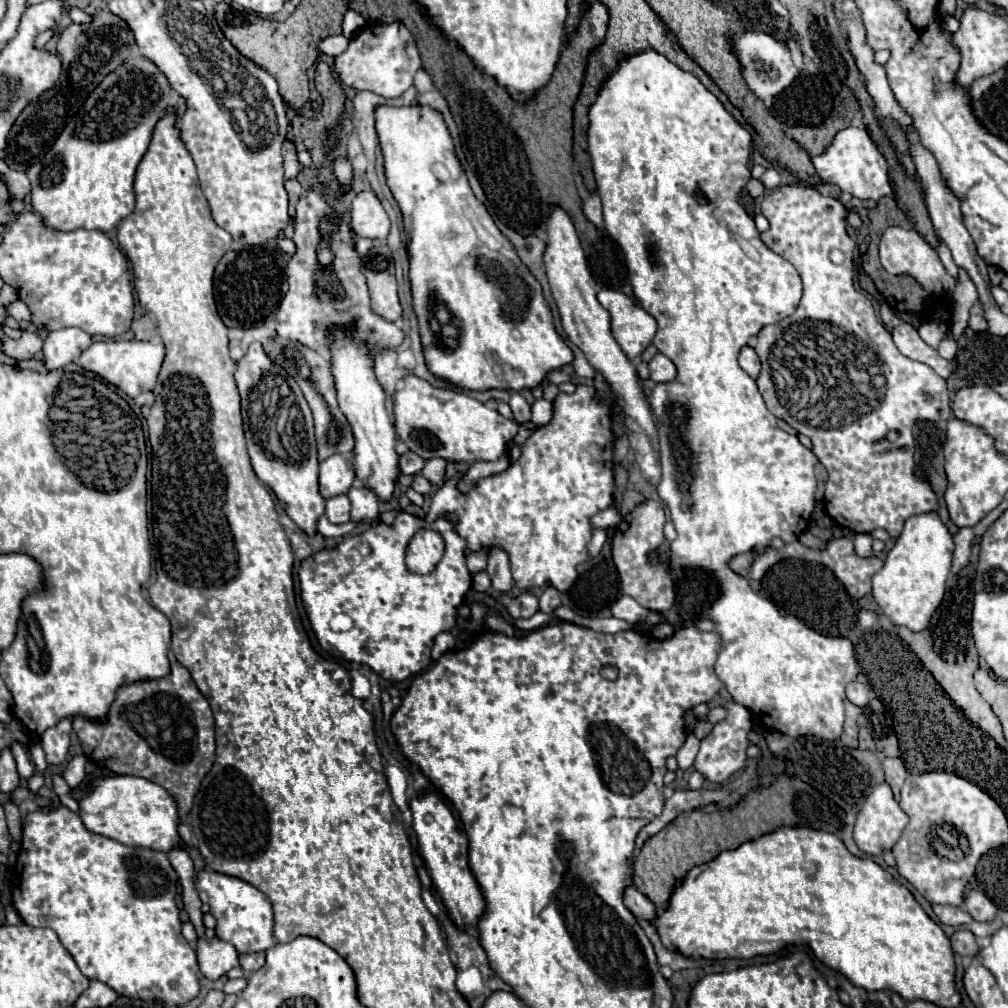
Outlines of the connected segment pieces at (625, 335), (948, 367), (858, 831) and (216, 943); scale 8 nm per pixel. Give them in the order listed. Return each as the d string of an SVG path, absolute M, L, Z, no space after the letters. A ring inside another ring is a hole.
M601 290L597 300L611 314L611 330L625 356L637 360L653 342L657 322L619 290Z
M905 322L899 324L897 328L893 328L893 340L895 340L895 344L897 344L901 354L905 354L907 358L915 356L915 360L931 366L942 378L947 379L953 373L953 362L941 358L935 348L927 346L921 340L921 336L919 336L915 326L905 324Z
M887 782L873 786L865 804L857 814L853 838L859 850L871 856L883 854L899 840L909 816L895 802Z
M199 938L197 960L199 960L201 972L209 980L219 980L231 968L239 966L239 954L235 946L221 938Z

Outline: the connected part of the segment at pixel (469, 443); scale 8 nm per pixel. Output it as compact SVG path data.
M413 374L403 376L399 390L393 394L393 416L399 438L411 452L425 460L435 456L455 462L497 460L505 454L507 440L515 438L519 430L513 420L503 418L495 408L477 402L463 392L437 388Z

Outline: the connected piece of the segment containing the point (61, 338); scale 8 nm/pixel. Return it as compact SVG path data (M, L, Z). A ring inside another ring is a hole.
M63 328L49 332L43 342L43 364L45 368L59 370L71 362L77 362L77 356L91 344L91 336L81 328Z

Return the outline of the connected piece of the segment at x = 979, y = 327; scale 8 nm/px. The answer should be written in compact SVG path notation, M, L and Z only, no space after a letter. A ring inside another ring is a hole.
M977 302L973 308L971 308L971 316L969 316L969 328L973 332L983 332L985 330L985 318L983 318L983 308L981 304Z

